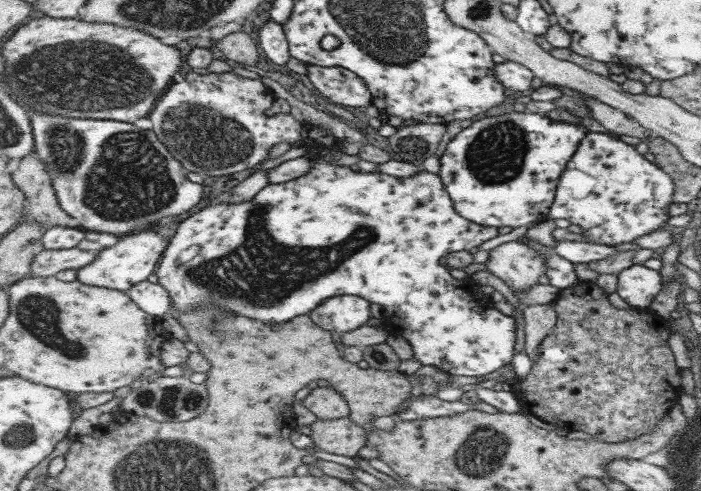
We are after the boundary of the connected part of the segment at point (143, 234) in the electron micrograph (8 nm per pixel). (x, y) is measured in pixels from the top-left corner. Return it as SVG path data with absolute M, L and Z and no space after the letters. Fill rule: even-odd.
M157 226L146 228L144 231L135 231L131 235L117 237L114 245L104 248L96 254L96 262L80 268L76 272L79 281L91 286L112 288L129 292L136 284L143 283L155 272L159 258L163 258L170 239L157 232Z

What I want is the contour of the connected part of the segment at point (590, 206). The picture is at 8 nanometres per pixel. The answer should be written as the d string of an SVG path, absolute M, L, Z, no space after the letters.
M589 132L572 162L561 175L549 216L551 219L565 218L571 224L582 226L582 234L586 236L588 243L612 246L623 242L636 242L640 236L648 235L651 231L659 231L665 226L667 218L670 217L667 208L675 202L675 192L676 183L673 177L659 165L649 162L633 145L626 144L618 138L611 138L611 132Z

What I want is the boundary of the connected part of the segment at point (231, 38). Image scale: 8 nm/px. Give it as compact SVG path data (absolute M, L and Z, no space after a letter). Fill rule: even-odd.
M247 29L225 36L218 40L215 47L219 56L225 56L231 62L239 62L246 68L254 69L255 64L259 62L257 43Z

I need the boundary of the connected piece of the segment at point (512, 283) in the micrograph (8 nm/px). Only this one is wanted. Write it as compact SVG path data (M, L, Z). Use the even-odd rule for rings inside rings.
M521 240L496 246L491 252L486 268L503 280L513 292L535 287L539 278L546 275L546 258L536 248Z

